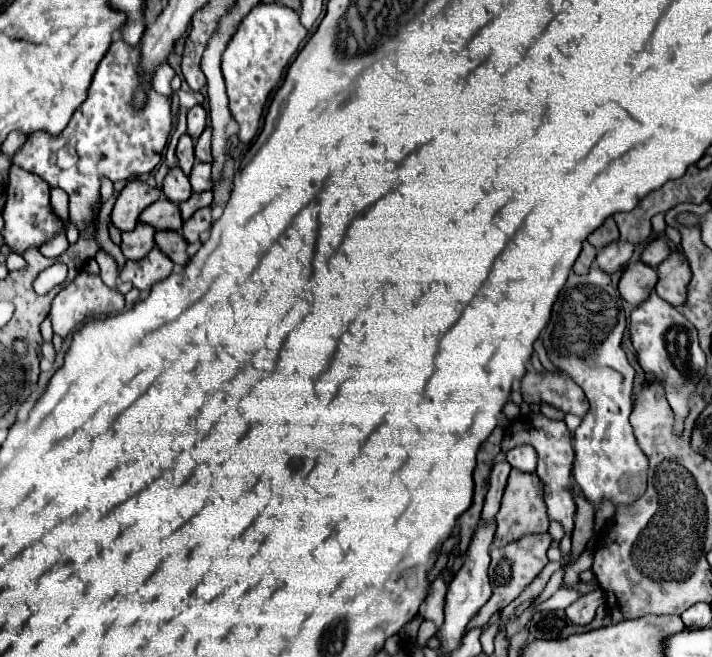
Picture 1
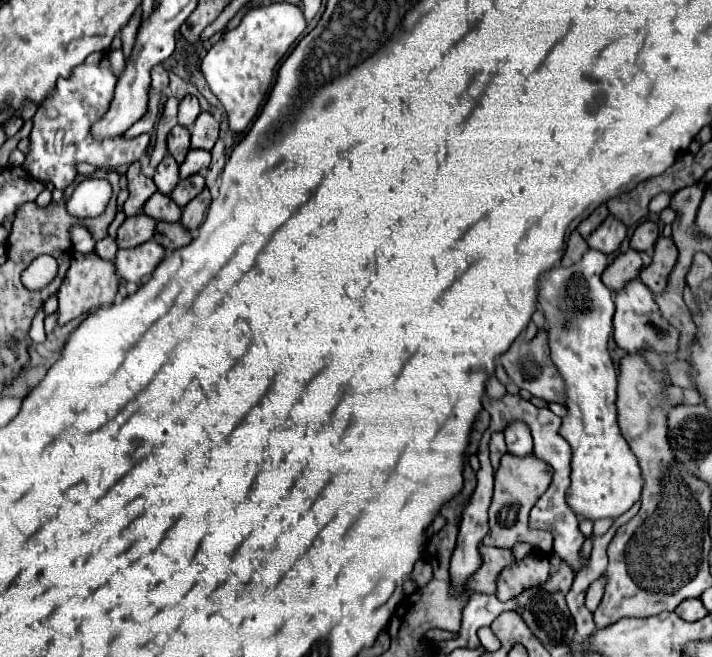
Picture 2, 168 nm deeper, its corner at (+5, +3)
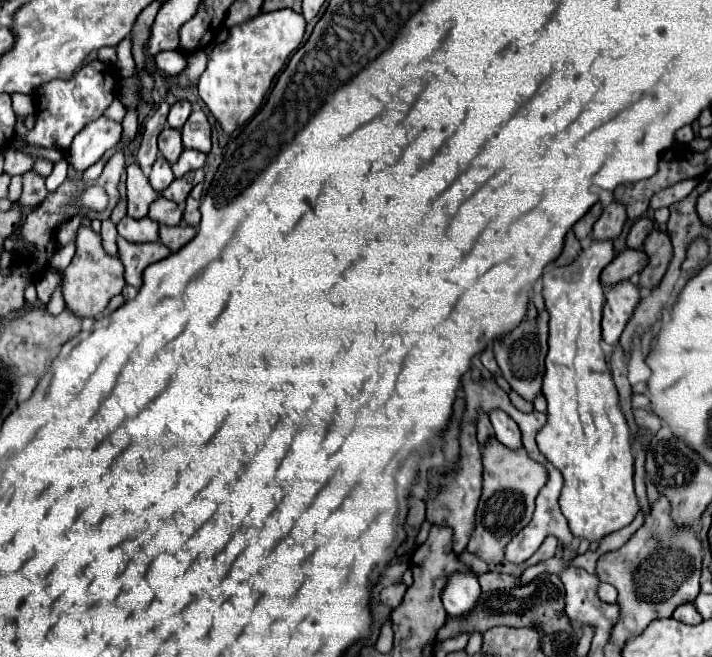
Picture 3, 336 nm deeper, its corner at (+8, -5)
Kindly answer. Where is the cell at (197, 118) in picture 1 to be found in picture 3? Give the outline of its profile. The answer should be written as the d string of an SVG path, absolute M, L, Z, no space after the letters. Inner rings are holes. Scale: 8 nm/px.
M176 101L168 113L168 125L174 129L180 129L186 123L190 113L192 113L192 105L188 101Z

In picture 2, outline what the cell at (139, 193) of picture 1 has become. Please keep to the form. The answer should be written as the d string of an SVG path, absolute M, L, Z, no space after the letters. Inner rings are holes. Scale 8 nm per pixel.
M139 163L129 165L129 169L127 169L127 187L129 187L129 199L123 205L123 213L127 217L133 217L135 213L139 213L143 209L145 201L157 191L157 187L151 179L147 179L141 173Z

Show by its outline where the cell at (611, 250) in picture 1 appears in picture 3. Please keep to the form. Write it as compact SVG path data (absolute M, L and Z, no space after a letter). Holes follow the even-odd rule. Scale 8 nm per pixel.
M608 203L600 215L600 219L594 223L592 237L594 239L616 239L624 227L626 221L626 209L622 203Z

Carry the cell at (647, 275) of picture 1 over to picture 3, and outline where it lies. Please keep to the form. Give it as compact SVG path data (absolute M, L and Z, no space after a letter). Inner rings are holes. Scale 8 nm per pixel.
M624 249L614 257L614 261L602 271L602 285L614 285L624 279L630 279L634 273L640 273L646 267L646 255L642 249Z

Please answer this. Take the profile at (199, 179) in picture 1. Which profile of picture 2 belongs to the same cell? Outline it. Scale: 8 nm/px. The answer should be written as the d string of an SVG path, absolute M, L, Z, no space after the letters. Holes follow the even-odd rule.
M189 151L185 161L181 163L181 179L187 179L195 173L205 173L211 163L211 153L209 151Z

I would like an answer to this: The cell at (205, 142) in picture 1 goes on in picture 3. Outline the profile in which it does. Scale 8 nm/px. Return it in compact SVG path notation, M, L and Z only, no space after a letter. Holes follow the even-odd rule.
M194 109L180 129L186 149L198 149L202 153L210 151L210 123L202 109Z

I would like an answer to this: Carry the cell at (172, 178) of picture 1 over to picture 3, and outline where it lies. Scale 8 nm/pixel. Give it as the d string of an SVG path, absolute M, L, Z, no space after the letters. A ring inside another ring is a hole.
M160 155L160 159L156 159L156 163L154 163L152 171L150 171L150 185L158 193L162 193L164 187L168 187L172 181L174 181L174 173L170 169L170 163Z

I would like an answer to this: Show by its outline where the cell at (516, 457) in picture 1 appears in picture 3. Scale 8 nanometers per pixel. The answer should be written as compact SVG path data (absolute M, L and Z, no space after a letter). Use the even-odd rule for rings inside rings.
M490 411L490 423L492 423L492 427L494 427L494 435L496 435L496 439L502 443L502 445L506 445L506 447L510 447L510 449L518 449L520 447L520 429L516 427L516 423L504 413L504 411Z

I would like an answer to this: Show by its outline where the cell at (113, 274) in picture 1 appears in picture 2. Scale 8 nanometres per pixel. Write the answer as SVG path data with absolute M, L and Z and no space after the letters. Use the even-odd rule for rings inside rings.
M105 237L101 239L97 245L95 245L95 253L105 259L105 261L113 261L115 259L115 253L117 253L117 243L111 239L111 237Z

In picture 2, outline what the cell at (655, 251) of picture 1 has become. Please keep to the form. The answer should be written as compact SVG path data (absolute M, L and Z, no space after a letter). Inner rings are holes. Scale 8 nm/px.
M645 221L635 229L635 233L631 237L631 249L651 253L657 239L659 239L659 227L653 221Z

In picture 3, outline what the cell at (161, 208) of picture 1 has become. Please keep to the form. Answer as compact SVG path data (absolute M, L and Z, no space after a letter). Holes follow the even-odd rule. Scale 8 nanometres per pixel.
M162 195L152 203L150 207L150 213L148 213L150 219L162 223L162 225L180 225L182 223L182 207L174 201L168 201L164 199Z

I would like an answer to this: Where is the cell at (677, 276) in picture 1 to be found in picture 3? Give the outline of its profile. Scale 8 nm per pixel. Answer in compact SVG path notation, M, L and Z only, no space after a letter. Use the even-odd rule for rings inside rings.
M654 229L646 237L642 249L648 255L648 265L640 273L640 287L654 289L660 283L660 279L664 277L664 273L668 269L668 263L672 259L672 245L670 245L668 233Z

